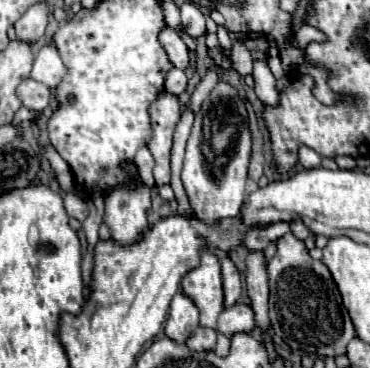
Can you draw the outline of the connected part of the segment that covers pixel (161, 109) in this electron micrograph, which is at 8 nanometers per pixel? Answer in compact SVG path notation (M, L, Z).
M163 92L151 104L153 138L149 142L149 150L155 158L153 176L155 176L157 186L169 184L169 158L171 158L171 146L173 146L173 132L179 120L181 120L179 98L169 92Z

